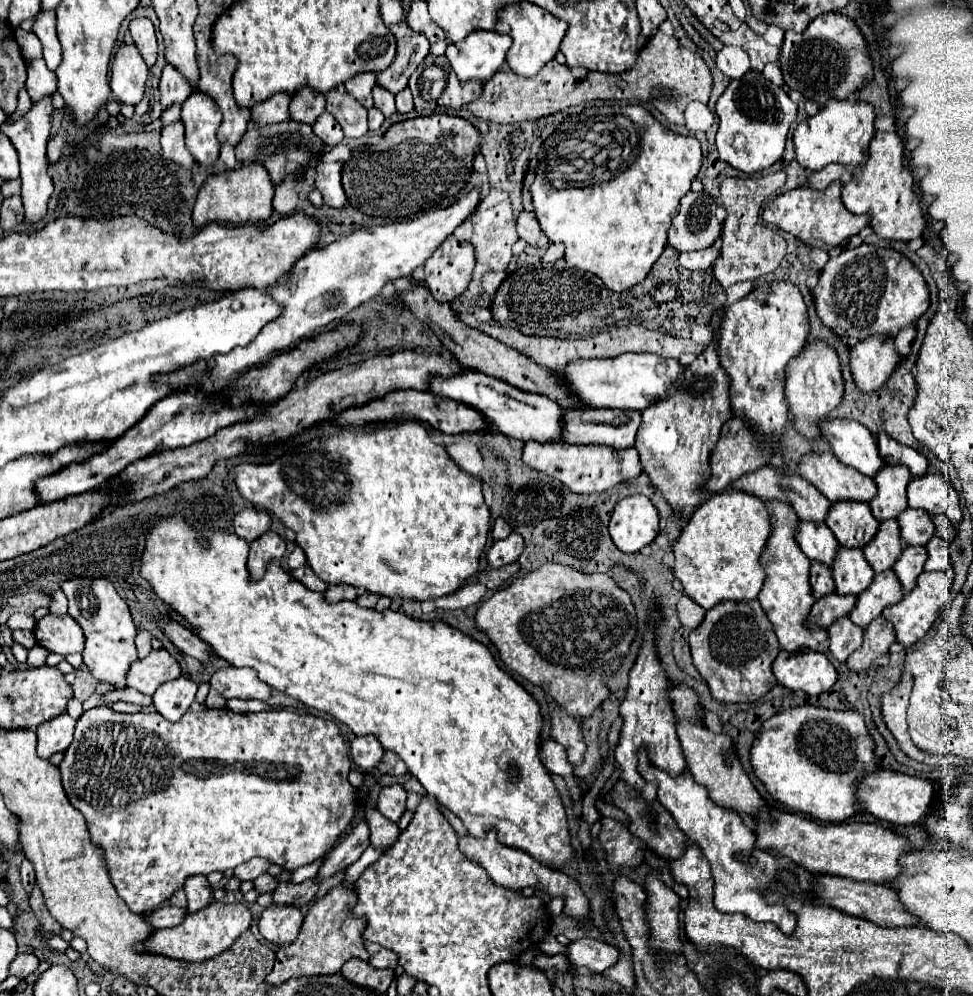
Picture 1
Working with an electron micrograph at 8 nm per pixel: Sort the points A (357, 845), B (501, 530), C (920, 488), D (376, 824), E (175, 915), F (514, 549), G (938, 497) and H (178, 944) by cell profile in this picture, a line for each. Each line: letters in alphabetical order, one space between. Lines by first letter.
A
B
C G
D
E
F
H

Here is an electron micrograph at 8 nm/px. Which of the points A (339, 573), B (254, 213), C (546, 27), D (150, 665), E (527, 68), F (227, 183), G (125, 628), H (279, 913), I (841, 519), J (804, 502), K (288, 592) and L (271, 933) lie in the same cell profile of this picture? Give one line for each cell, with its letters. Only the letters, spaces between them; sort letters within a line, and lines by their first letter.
A
B F
C E
D
G
H L
I
J
K

